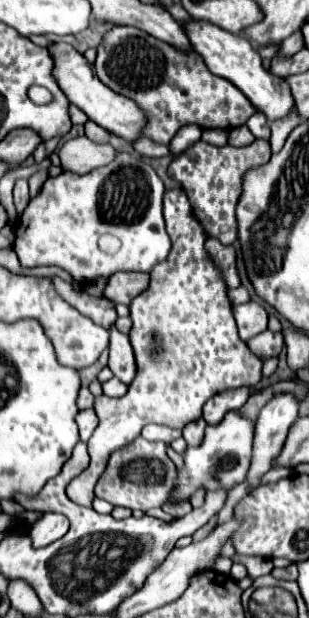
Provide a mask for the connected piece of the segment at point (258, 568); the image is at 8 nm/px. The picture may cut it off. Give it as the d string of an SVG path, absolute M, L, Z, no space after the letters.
M236 554L232 558L232 561L235 563L246 564L248 574L254 576L254 578L270 574L274 569L271 559Z

